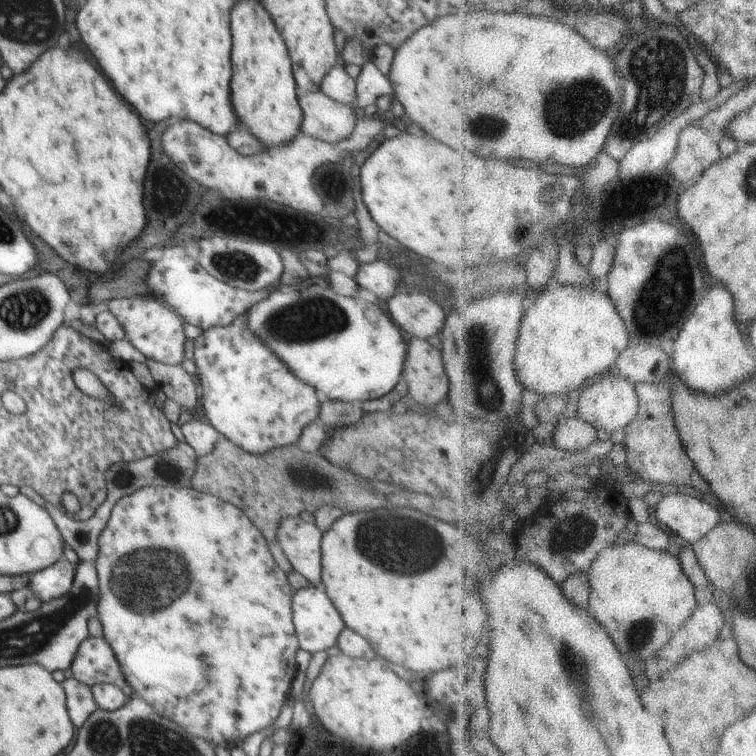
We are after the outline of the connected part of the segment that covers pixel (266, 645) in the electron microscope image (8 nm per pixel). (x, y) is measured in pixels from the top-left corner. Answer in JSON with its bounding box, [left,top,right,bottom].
[95,486,300,748]

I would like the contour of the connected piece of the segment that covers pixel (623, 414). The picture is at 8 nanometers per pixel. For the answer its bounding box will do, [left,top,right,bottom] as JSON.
[578,374,640,432]

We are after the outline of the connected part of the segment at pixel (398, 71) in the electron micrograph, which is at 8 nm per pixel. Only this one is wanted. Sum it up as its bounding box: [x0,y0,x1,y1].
[388,12,626,167]

